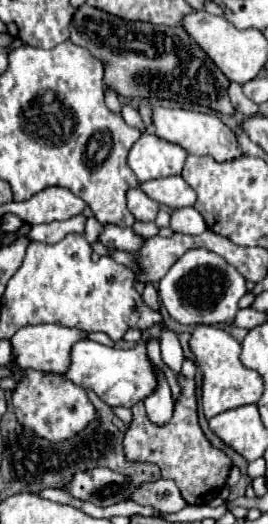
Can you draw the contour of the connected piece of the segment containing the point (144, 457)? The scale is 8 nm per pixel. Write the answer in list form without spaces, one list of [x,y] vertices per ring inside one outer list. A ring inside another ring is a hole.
[[[179,376],[181,396],[175,404],[175,412],[169,424],[155,426],[145,414],[143,402],[133,406],[135,420],[129,424],[125,434],[125,454],[133,462],[153,462],[161,468],[161,476],[173,480],[179,486],[181,496],[187,504],[209,504],[215,496],[221,494],[227,474],[231,470],[231,460],[217,448],[213,448],[197,422],[197,398],[195,382]]]

